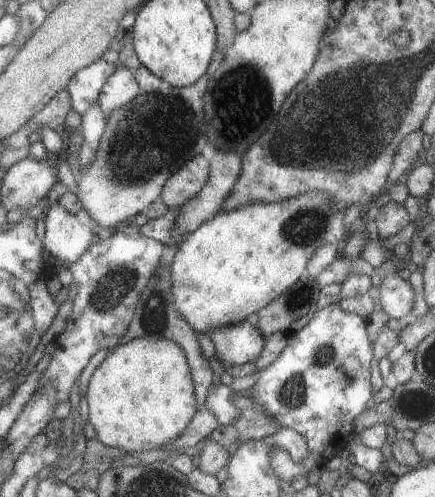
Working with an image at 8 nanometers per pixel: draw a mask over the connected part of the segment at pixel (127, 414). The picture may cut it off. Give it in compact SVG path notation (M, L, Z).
M137 337L111 348L109 357L92 376L89 395L89 419L98 439L110 447L141 452L158 449L179 437L197 414L194 386L188 362L182 348L167 338Z

